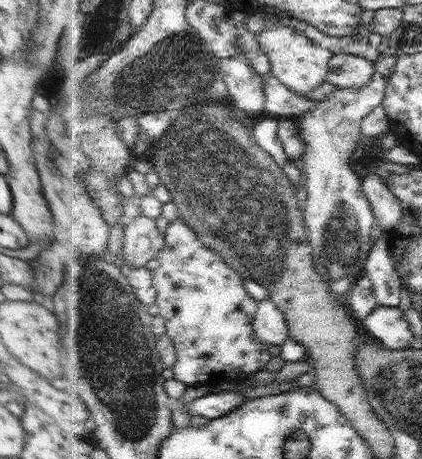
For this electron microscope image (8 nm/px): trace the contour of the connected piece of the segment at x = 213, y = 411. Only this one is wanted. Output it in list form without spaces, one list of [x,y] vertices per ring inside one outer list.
[[[235,392],[210,393],[190,403],[188,413],[191,417],[200,416],[211,421],[219,420],[243,405],[248,399],[246,397],[247,395],[243,393]]]

